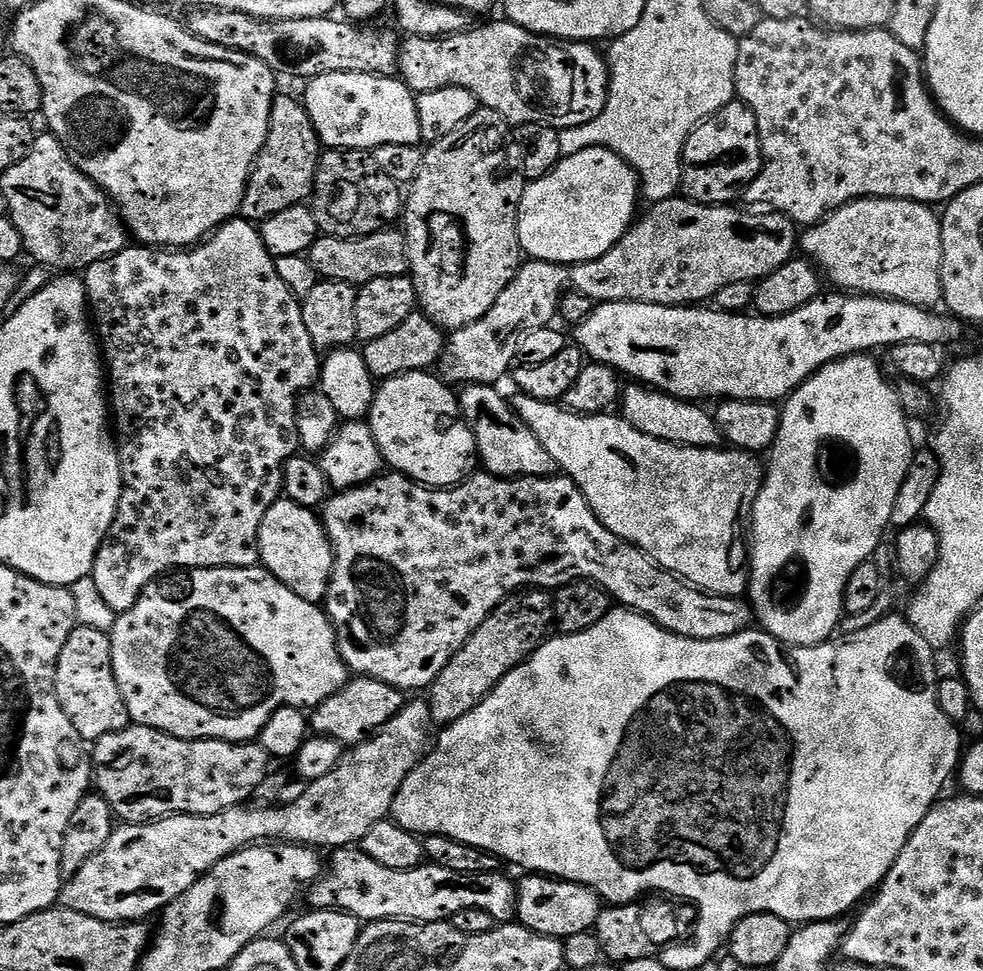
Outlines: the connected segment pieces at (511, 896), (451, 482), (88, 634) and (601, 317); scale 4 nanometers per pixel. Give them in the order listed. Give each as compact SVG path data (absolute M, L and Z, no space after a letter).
M349 846L338 848L331 853L332 869L325 871L315 884L307 889L307 907L312 910L339 910L349 912L361 922L374 920L411 920L417 924L426 922L438 922L439 920L451 921L458 910L486 910L497 922L508 922L516 914L516 884L504 877L503 871L479 872L455 872L446 870L437 864L427 862L414 870L386 870L386 866L374 862L366 853L360 851L359 847Z
M431 371L411 372L410 374L402 374L401 376L395 376L394 378L383 381L376 390L376 397L372 403L372 411L370 413L370 423L372 425L372 436L376 440L376 445L380 448L383 463L391 471L400 472L402 475L407 476L409 480L414 480L418 484L425 484L428 488L454 488L473 475L474 467L472 468L472 460L474 464L478 456L476 439L470 430L470 426L464 421L464 411L460 408L457 393L449 385L445 384L439 375L433 374Z
M80 624L70 638L66 638L66 646L62 646L56 667L56 697L58 706L66 710L66 718L70 718L74 730L78 730L85 742L95 742L106 734L129 727L126 702L114 678L112 637L109 633Z
M821 294L816 299L811 300L806 306L794 310L785 316L762 316L759 314L737 314L734 312L722 312L712 306L662 306L661 304L643 304L633 300L619 300L618 302L600 302L595 305L590 314L581 324L575 325L576 340L574 336L575 347L582 349L585 357L589 361L605 364L616 369L617 372L633 381L639 382L657 392L665 392L667 396L677 396L679 400L690 400L693 402L708 402L711 396L720 396L716 398L727 398L730 400L766 400L769 402L783 402L792 395L796 389L810 379L821 368L827 368L829 364L844 359L845 356L854 356L857 354L868 354L873 350L871 348L884 348L891 350L894 345L902 342L926 342L943 346L943 344L952 344L955 340L960 340L964 336L965 325L957 320L951 314L944 316L932 316L929 309L910 306L906 302L897 300L887 300L881 296L861 296L859 294L832 294L836 296L827 296Z

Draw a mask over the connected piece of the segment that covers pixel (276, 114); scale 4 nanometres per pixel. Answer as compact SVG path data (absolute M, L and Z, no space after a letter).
M277 95L268 119L268 137L252 165L239 215L245 220L263 222L274 214L282 214L282 210L290 210L290 206L305 203L311 197L321 155L320 139L303 103L297 97L295 100L292 96Z

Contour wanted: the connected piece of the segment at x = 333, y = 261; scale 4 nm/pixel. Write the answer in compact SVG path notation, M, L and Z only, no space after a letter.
M392 226L369 236L338 238L337 236L321 235L312 243L312 248L306 255L309 262L314 266L314 270L318 270L321 278L357 286L366 282L374 282L374 278L407 276L410 272L408 243L403 231Z

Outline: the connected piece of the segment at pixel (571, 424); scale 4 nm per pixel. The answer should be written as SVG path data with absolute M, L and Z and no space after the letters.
M523 394L517 395L515 398L517 400L514 400L514 407L522 418L522 422L526 422L526 426L530 426L530 430L538 438L538 442L542 442L542 446L546 446L546 454L550 454L550 458L554 458L557 469L563 475L571 478L582 490L586 502L594 510L594 514L602 522L602 526L606 526L606 530L618 534L618 538L622 538L628 544L633 544L635 548L641 548L649 560L654 561L659 568L664 569L665 572L673 572L693 588L699 588L701 592L709 592L715 596L743 597L745 595L749 577L747 575L739 576L736 573L736 568L732 565L732 547L736 544L736 523L743 516L745 519L751 513L754 502L760 493L760 485L763 484L766 475L765 469L756 461L759 459L753 453L733 450L728 446L683 448L677 444L667 444L658 438L650 438L650 434L642 434L638 430L634 430L634 426L630 426L616 414L579 416L577 412L570 412L559 403L542 402L538 398L530 398Z

